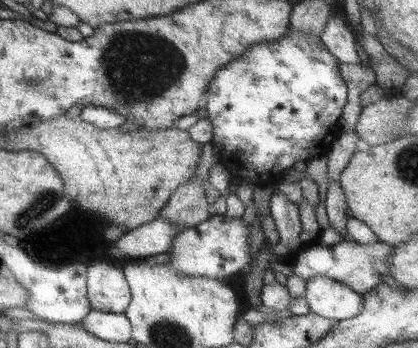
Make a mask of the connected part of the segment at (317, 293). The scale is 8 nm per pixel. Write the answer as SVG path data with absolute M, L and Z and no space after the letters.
M325 276L307 280L304 296L310 312L323 318L347 320L357 316L363 308L363 295L347 284Z

